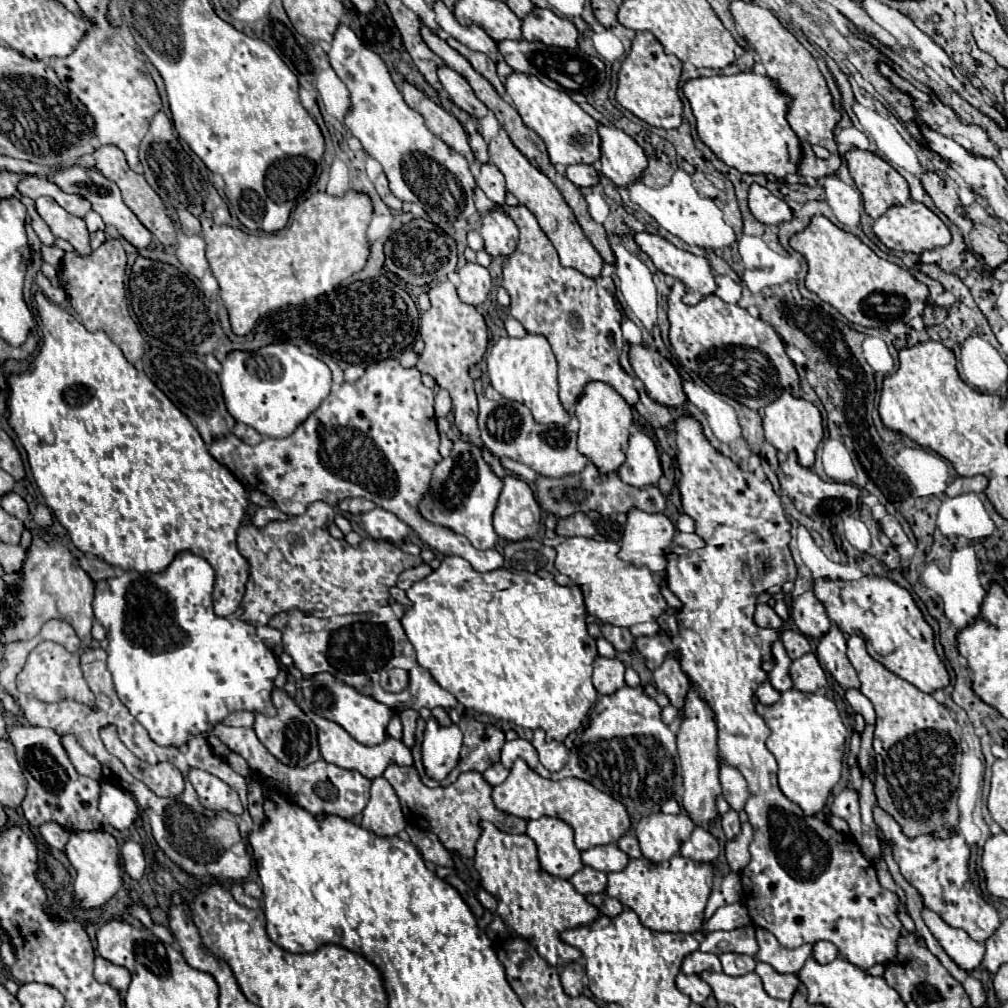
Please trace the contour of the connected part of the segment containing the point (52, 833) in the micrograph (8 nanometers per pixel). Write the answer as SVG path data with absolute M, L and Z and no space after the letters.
M43 823L39 827L39 831L41 831L41 837L45 839L45 843L51 845L51 847L55 847L55 849L63 849L65 843L67 843L67 839L69 839L69 831L63 829L57 823Z

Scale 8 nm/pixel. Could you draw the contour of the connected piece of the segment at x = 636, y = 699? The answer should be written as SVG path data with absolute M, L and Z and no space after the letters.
M625 685L611 695L601 695L591 711L587 729L575 739L569 763L561 771L547 771L541 765L535 747L527 739L505 743L501 751L501 763L511 769L517 757L525 759L527 765L545 779L559 781L565 777L577 777L589 781L603 793L613 795L625 807L631 807L641 815L659 811L665 801L679 799L683 795L675 733L661 721L661 705L645 693L645 685Z

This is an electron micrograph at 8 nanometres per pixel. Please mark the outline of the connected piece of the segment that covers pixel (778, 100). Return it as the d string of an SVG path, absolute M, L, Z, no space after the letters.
M753 71L737 75L697 77L685 83L685 97L697 119L699 139L729 167L741 173L763 173L783 179L797 173L799 139L787 121L791 97L779 89L779 83Z

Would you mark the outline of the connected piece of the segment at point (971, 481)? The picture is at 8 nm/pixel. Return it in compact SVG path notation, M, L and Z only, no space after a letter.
M975 475L975 477L957 477L949 487L947 487L947 497L957 497L959 493L981 493L989 485L989 479L985 475Z

